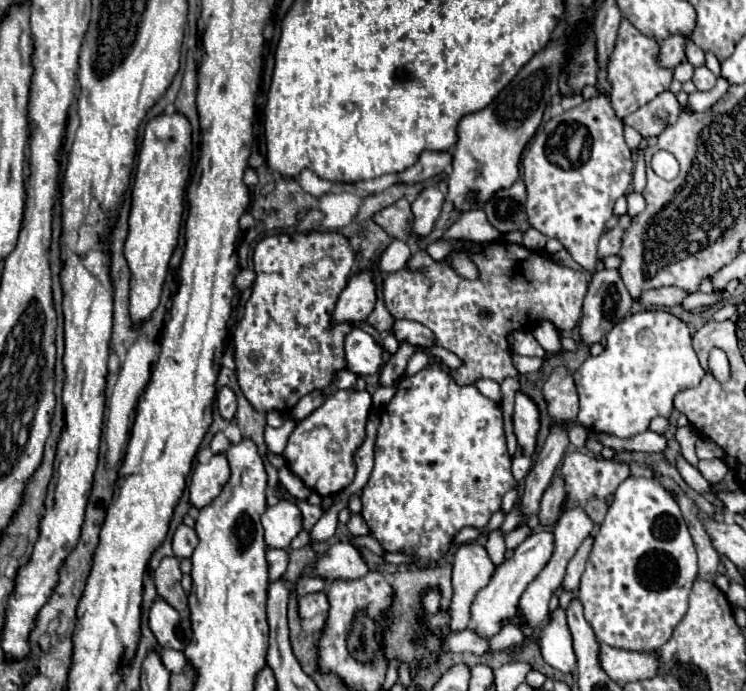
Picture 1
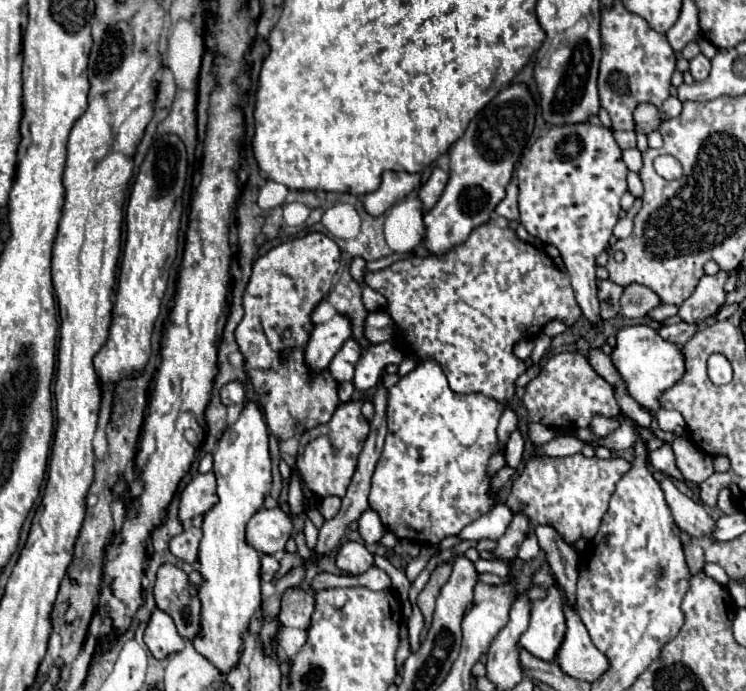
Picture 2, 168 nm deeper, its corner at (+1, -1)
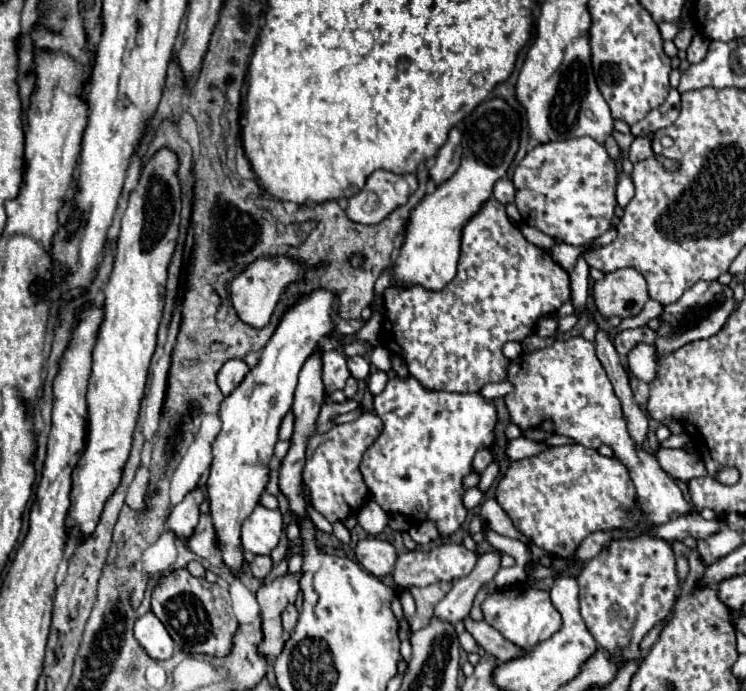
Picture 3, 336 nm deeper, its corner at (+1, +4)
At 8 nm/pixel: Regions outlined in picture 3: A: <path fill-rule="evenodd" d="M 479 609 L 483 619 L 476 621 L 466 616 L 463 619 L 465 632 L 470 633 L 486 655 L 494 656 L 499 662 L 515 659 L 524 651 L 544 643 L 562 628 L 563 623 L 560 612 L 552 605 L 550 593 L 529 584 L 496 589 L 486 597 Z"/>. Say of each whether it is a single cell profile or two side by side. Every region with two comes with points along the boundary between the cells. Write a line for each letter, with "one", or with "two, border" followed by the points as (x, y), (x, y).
A: two, border (483, 619), (504, 638), (514, 643), (523, 651)

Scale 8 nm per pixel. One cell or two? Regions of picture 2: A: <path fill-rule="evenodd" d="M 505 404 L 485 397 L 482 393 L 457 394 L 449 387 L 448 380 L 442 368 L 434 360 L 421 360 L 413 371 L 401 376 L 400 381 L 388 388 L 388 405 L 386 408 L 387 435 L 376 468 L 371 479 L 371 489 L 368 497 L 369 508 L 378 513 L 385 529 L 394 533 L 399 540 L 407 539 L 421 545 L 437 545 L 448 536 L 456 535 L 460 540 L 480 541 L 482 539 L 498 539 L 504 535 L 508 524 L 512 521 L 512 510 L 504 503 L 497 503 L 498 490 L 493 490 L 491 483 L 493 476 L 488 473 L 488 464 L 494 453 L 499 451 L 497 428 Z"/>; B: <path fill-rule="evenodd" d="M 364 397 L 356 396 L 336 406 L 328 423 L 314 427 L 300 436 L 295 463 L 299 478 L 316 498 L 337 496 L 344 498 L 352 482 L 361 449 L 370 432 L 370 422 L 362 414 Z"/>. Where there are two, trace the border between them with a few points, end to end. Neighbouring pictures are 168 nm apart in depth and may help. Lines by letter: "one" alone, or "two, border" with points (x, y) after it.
A: two, border (497, 504), (488, 512), (467, 524), (456, 535)
B: one

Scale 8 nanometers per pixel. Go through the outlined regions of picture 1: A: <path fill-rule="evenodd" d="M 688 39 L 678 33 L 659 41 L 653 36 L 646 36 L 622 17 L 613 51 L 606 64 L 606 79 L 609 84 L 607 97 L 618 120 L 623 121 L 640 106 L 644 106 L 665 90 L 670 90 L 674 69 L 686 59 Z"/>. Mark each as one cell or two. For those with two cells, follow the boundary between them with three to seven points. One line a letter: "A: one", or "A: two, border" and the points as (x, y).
A: two, border (661, 41), (659, 62), (673, 69)

